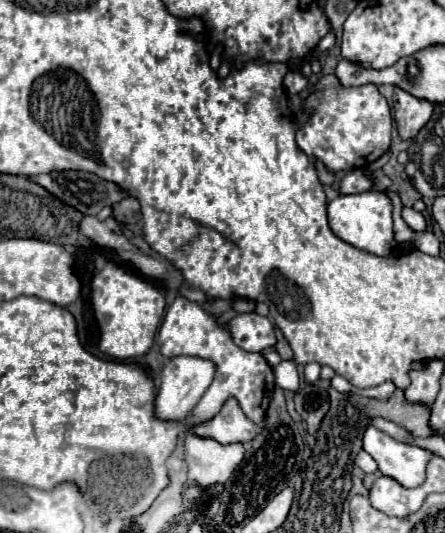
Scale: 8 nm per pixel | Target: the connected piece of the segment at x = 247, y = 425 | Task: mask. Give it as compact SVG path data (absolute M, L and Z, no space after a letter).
M229 399L223 405L223 411L211 419L211 423L201 423L199 427L193 427L197 435L211 435L219 443L245 443L251 441L255 435L259 435L261 427L255 427L241 411L241 407L235 403L235 399Z

